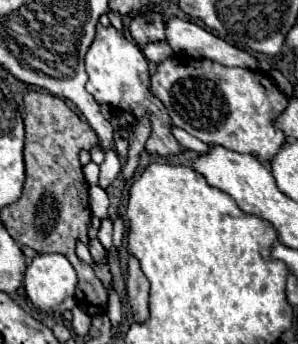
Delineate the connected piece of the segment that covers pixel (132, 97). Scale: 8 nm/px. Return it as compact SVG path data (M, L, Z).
M102 25L96 27L96 39L86 55L86 73L88 73L86 91L96 99L96 103L108 103L114 109L132 109L136 117L144 115L144 111L150 111L152 135L146 141L146 149L150 153L168 155L168 153L182 151L182 147L178 145L178 141L170 133L172 119L168 119L164 105L150 93L148 63L144 59L142 51L138 49L138 45L128 41L122 31L116 31L112 25L110 27L102 27Z

